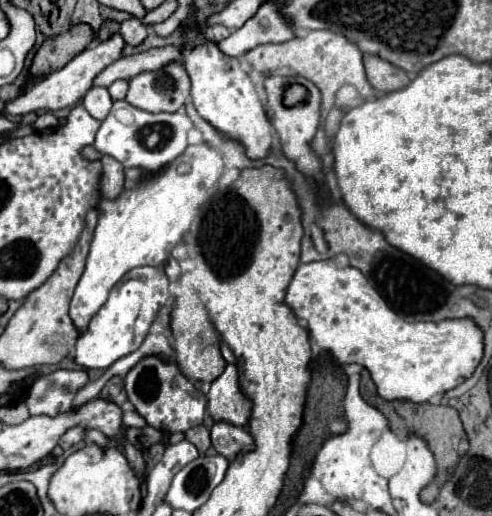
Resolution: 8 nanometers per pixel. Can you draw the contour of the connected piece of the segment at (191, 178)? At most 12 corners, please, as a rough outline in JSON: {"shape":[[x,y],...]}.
{"shape":[[201,142],[101,200],[79,332],[135,266],[167,262],[223,174]]}

